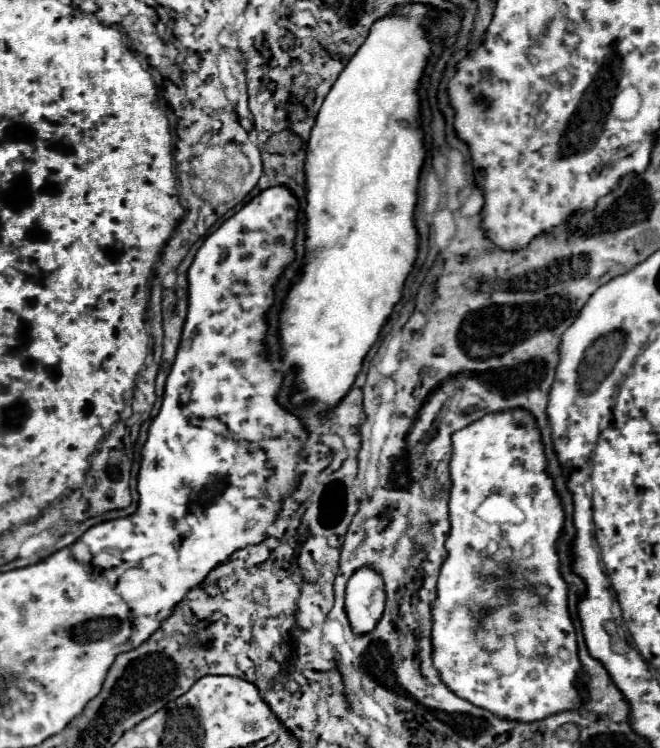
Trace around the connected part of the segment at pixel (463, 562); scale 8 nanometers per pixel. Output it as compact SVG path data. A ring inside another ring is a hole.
M513 409L513 411L501 411L501 413L491 413L491 415L485 415L481 421L457 431L453 435L453 457L451 457L451 463L449 463L449 471L451 471L451 499L449 499L449 519L451 519L451 531L449 531L449 539L445 543L447 551L449 551L449 557L447 561L443 563L441 567L441 573L439 573L439 581L437 581L437 601L433 603L433 663L437 667L437 671L441 673L441 679L443 683L459 697L467 699L469 703L477 705L477 707L483 707L487 711L491 711L493 715L499 715L499 717L505 717L505 719L515 719L515 721L537 721L537 719L545 719L553 713L561 713L561 711L567 711L567 709L577 709L581 705L581 695L579 695L579 689L577 689L577 671L581 667L579 663L579 657L577 657L577 641L575 641L575 629L573 629L573 623L571 621L568 612L568 600L567 583L562 580L562 576L558 572L559 559L557 559L557 553L555 553L555 539L561 535L561 527L563 527L563 507L559 503L559 497L555 495L553 491L553 481L551 477L545 473L545 465L547 465L547 459L543 455L543 445L539 441L539 431L537 431L537 425L535 425L535 419L527 413L527 411L519 411L519 409ZM493 493L501 493L501 495L507 495L517 507L521 507L521 511L525 513L525 521L519 523L519 525L513 525L513 523L505 523L505 525L499 525L503 523L503 515L499 517L487 517L491 519L491 523L485 523L487 519L483 515L487 515L487 503L485 497L487 495L493 495ZM489 541L497 541L501 549L505 547L511 547L514 551L515 567L505 567L505 569L499 569L491 575L481 575L481 565L483 565L483 559L487 557L485 549L487 549L487 543ZM539 587L548 587L547 593L539 593L537 589ZM513 613L519 617L519 621L513 619ZM511 634L515 638L516 647L519 655L519 667L515 673L511 675L503 675L499 671L495 671L491 665L489 665L489 655L493 651L498 650L503 645L502 635Z

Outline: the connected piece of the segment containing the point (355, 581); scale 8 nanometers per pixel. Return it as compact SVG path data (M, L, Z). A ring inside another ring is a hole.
M361 567L347 581L345 611L355 633L369 633L375 629L385 609L385 581L371 569Z

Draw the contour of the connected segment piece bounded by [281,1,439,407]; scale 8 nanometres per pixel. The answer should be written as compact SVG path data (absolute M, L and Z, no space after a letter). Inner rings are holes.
M405 3L397 5L389 15L377 19L371 27L369 37L365 43L359 47L359 51L347 61L343 73L327 93L321 111L317 115L317 121L313 125L311 137L307 141L307 159L305 159L305 175L307 175L307 255L305 255L305 265L303 265L303 275L295 281L291 287L285 309L281 311L281 339L283 339L283 355L287 357L289 365L297 367L297 393L293 397L293 403L303 403L305 399L313 399L317 405L325 407L335 407L339 399L351 389L357 373L361 371L363 357L367 351L373 347L377 341L383 325L387 323L393 307L401 301L403 297L403 285L405 279L409 277L415 259L417 259L417 247L419 247L419 233L415 227L415 205L417 205L417 185L419 185L419 173L425 163L425 145L423 145L423 129L421 129L421 107L419 107L419 95L417 87L421 81L421 75L425 71L427 59L431 55L431 37L429 29L435 25L439 19L439 9L435 9L429 3Z

